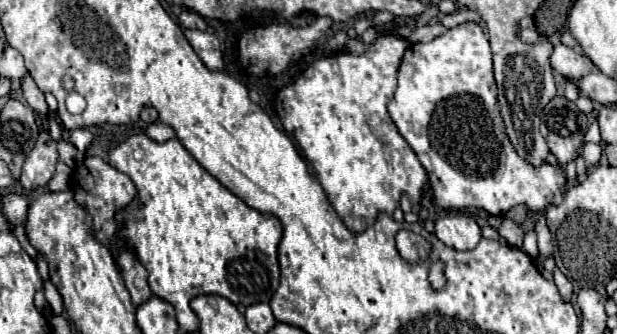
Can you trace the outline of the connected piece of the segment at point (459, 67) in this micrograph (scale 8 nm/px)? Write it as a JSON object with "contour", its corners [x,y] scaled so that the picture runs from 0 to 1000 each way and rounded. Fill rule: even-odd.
{"contour":[[[752,66],[752,72],[742,72],[739,84],[729,84],[723,102],[703,114],[700,126],[690,126],[690,132],[665,132],[652,168],[652,186],[648,186],[648,204],[645,204],[645,263],[639,275],[639,293],[632,299],[629,311],[629,341],[635,353],[635,365],[642,371],[645,395],[652,401],[652,413],[665,431],[665,443],[674,455],[677,479],[684,485],[684,497],[690,503],[694,527],[697,527],[697,551],[700,551],[700,569],[703,569],[703,593],[710,605],[710,617],[723,623],[723,629],[746,629],[746,623],[781,623],[788,629],[791,641],[797,647],[817,647],[830,617],[840,617],[840,611],[849,611],[859,635],[872,641],[878,635],[882,623],[895,617],[895,611],[908,611],[911,593],[914,593],[914,563],[917,563],[917,521],[914,521],[914,503],[908,491],[891,491],[891,485],[878,485],[875,497],[859,497],[849,473],[840,467],[840,455],[833,449],[827,413],[820,407],[820,383],[817,383],[817,365],[814,365],[814,347],[810,347],[810,317],[807,317],[807,299],[804,299],[804,240],[801,240],[801,216],[797,216],[797,162],[794,162],[794,132],[791,132],[791,114],[781,90],[778,72],[771,66]]]}

